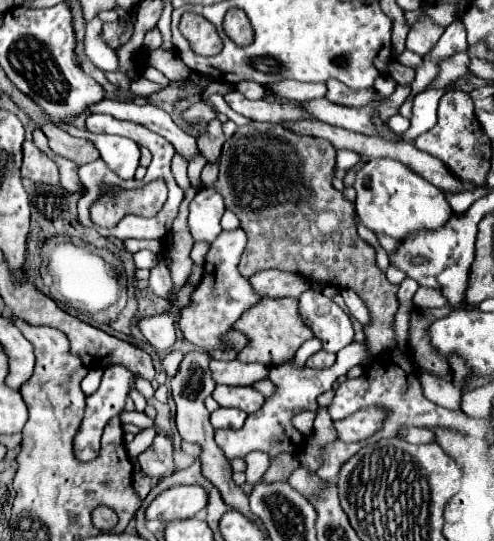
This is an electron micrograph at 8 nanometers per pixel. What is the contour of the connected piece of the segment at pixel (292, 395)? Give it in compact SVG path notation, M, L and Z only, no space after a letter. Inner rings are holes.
M367 341L363 343L349 343L345 349L341 349L337 353L337 361L333 363L333 367L327 369L309 369L309 367L295 367L293 359L289 359L289 363L281 363L271 367L269 379L277 385L277 391L273 397L269 397L265 401L265 405L251 413L243 425L243 429L239 431L231 431L231 429L219 429L217 431L217 447L225 453L227 460L231 461L235 458L244 458L249 451L265 451L267 455L275 457L281 451L289 451L295 453L297 447L293 445L291 437L299 437L301 433L291 425L291 417L303 409L307 411L315 411L317 409L317 397L331 389L331 385L337 381L337 377L345 375L351 367L361 365L365 359L369 359L371 353L367 349Z

